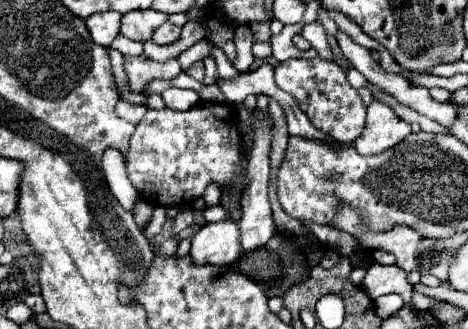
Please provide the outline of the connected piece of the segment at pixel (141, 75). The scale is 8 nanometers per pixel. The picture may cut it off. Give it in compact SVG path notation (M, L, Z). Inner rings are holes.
M139 55L139 57L125 57L125 71L129 75L131 89L135 93L141 93L141 89L153 79L167 79L167 81L175 79L181 73L181 67L177 59L157 63L145 55Z

